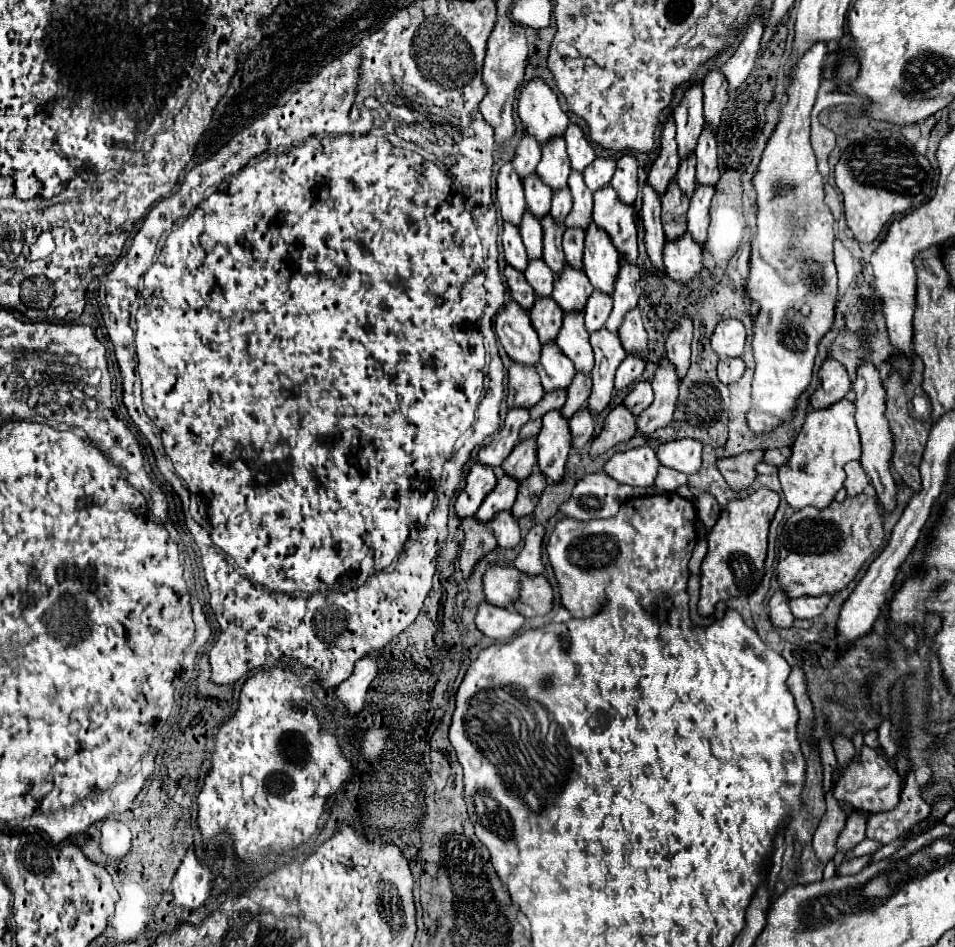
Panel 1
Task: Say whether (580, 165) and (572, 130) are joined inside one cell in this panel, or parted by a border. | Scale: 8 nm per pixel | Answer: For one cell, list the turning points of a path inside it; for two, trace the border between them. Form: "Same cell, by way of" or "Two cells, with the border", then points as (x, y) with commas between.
Same cell, by way of (576, 154)

